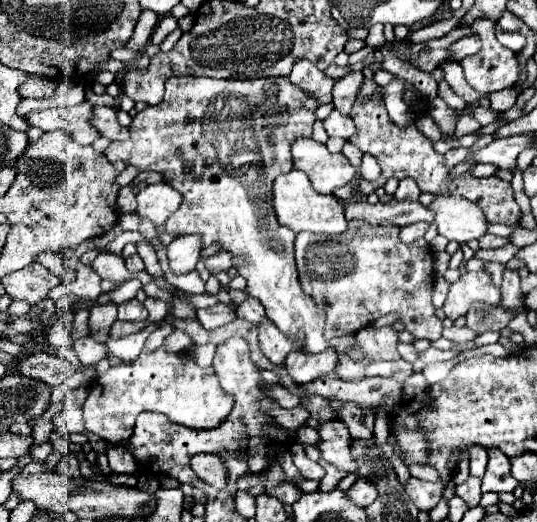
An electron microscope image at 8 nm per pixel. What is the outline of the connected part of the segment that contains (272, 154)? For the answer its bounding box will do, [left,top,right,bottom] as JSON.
[103,76,365,382]

